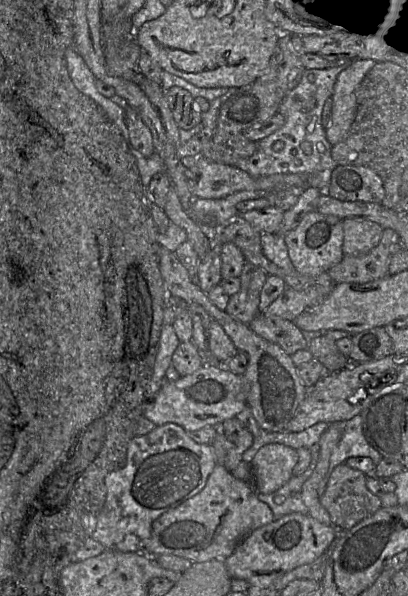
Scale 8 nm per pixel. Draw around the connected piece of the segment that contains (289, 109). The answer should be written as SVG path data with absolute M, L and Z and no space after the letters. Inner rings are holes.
M339 64L306 70L299 84L287 93L279 106L278 113L284 115L285 124L260 140L256 152L251 157L238 161L234 166L253 178L277 173L308 174L308 186L325 191L330 184L332 171L338 164L332 158L332 144L327 139L322 123L323 109L327 100L332 100L334 85L343 70L344 65ZM277 141L285 143L281 151L273 150Z

